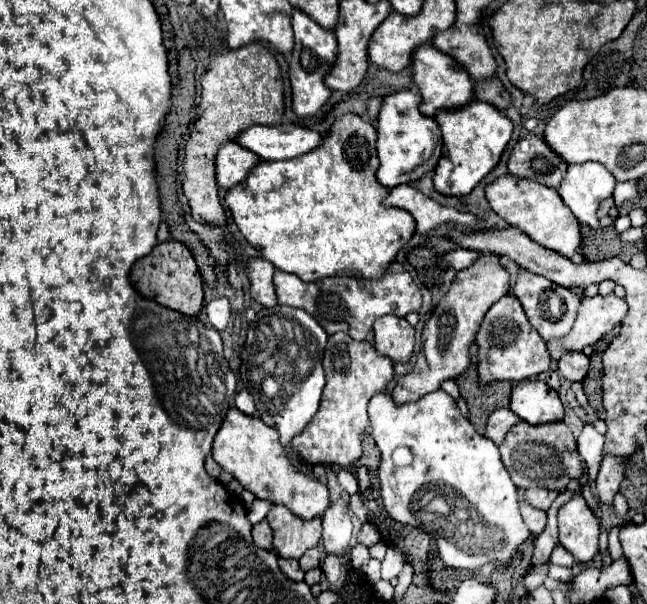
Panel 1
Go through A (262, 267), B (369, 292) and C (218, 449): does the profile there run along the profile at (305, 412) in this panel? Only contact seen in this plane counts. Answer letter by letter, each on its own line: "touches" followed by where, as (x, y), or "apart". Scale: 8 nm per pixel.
A: touches (270, 307)
B: touches (307, 313)
C: touches (273, 427)

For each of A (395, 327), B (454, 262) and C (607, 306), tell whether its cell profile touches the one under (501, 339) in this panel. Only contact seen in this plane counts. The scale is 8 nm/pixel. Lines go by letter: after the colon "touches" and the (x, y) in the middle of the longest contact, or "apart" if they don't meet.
A: apart
B: apart
C: touches (549, 351)

